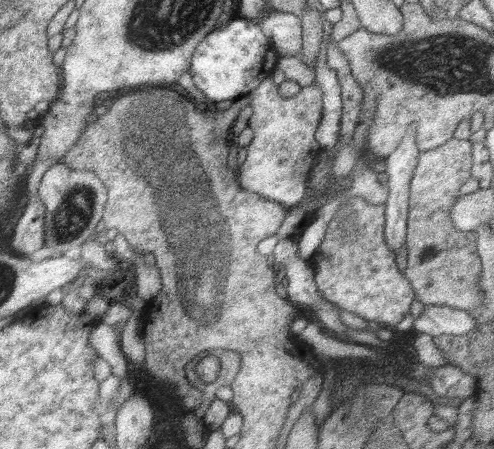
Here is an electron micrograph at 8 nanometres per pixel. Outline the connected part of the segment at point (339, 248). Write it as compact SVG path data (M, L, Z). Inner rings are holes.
M349 198L349 206L355 212L359 236L347 238L339 230L339 222L331 220L327 234L309 264L315 272L315 286L321 298L341 310L359 316L365 322L377 322L381 328L395 328L405 316L409 316L411 304L417 300L405 274L395 264L395 250L385 240L385 204L367 206L363 198Z

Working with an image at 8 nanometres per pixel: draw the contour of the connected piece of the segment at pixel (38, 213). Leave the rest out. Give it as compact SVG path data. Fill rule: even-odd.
M31 198L13 228L11 248L21 256L29 258L29 254L43 246L45 246L45 206L41 200Z

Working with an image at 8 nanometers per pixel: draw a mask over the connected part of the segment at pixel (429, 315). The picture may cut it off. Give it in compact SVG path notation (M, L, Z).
M425 306L421 316L413 320L413 330L427 334L429 338L437 336L467 336L475 330L475 320L469 312L461 312L447 306Z

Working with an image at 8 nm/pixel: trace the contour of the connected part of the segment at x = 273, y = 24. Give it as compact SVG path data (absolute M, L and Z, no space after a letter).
M267 8L259 18L253 20L261 32L269 38L277 56L295 56L303 60L303 28L301 18L291 12L277 12Z

